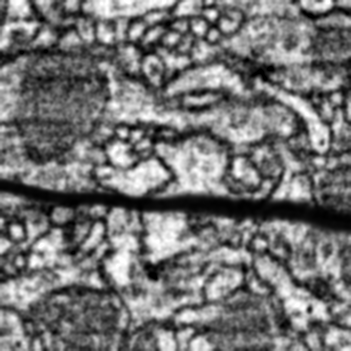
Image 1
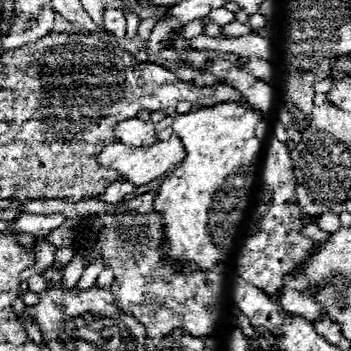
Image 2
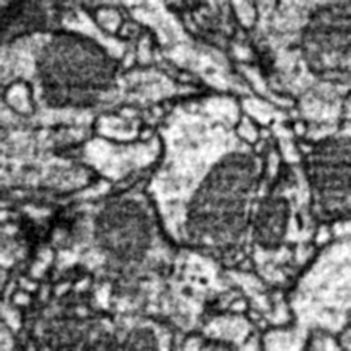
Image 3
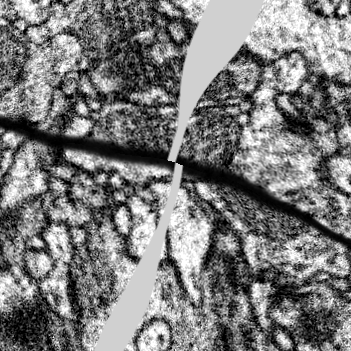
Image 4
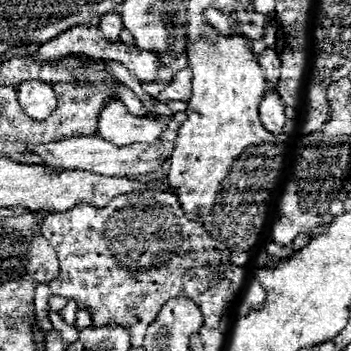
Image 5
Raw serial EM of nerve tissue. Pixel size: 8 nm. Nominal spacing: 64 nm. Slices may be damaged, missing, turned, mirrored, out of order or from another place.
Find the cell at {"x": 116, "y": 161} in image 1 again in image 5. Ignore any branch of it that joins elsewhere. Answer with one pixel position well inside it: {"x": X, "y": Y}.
{"x": 116, "y": 124}

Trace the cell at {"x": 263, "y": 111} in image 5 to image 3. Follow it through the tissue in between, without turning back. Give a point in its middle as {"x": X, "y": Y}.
{"x": 248, "y": 130}

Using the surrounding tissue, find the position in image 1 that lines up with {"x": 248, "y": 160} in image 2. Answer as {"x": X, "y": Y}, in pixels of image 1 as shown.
{"x": 225, "y": 186}

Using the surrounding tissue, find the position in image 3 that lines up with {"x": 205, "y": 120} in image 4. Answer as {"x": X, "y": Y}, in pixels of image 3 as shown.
{"x": 235, "y": 226}

